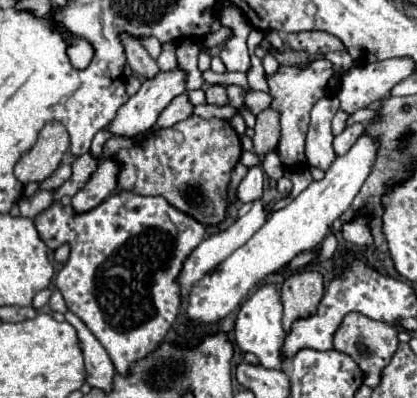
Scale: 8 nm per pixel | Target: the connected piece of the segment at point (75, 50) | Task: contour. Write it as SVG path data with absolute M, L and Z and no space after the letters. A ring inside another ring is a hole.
M51 22L53 30L59 32L63 36L63 40L67 42L67 56L71 60L71 66L75 66L77 70L83 70L85 66L91 64L93 60L93 46L85 40L85 38L79 38L79 36L73 36L67 28L63 28L59 22Z

